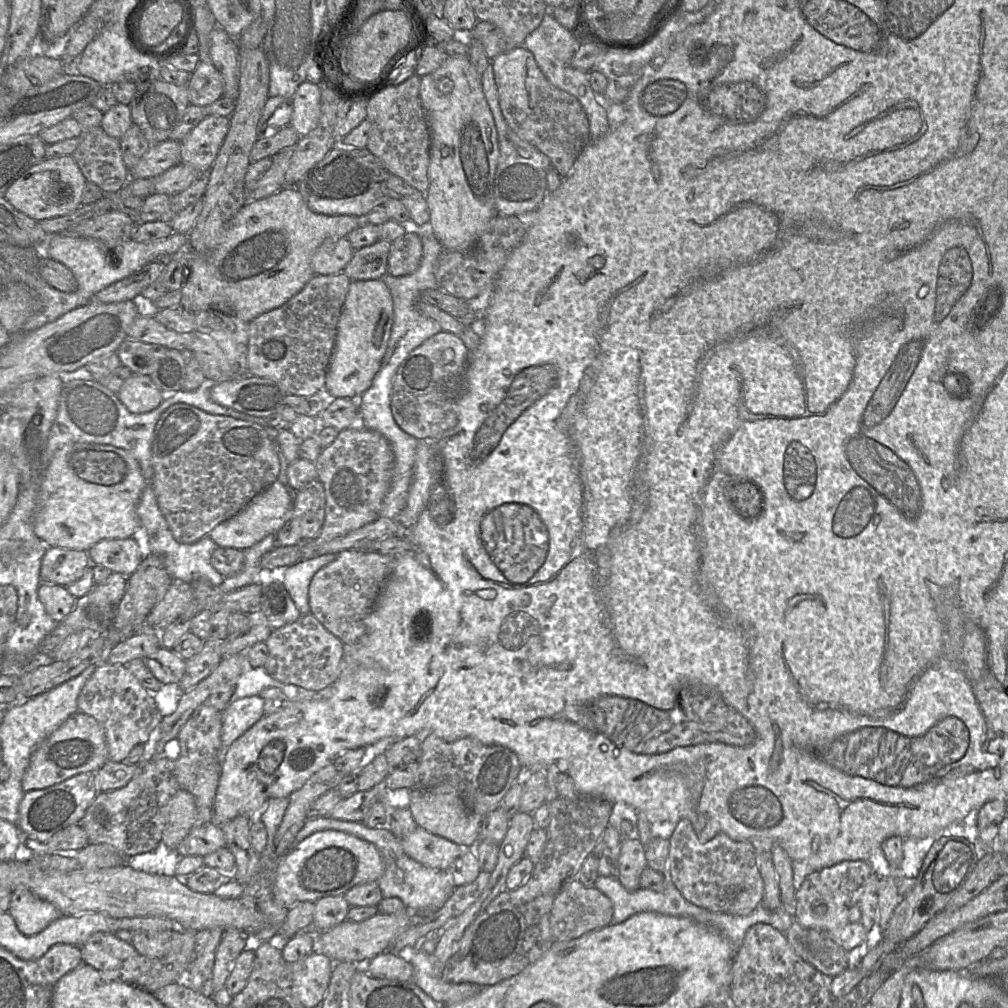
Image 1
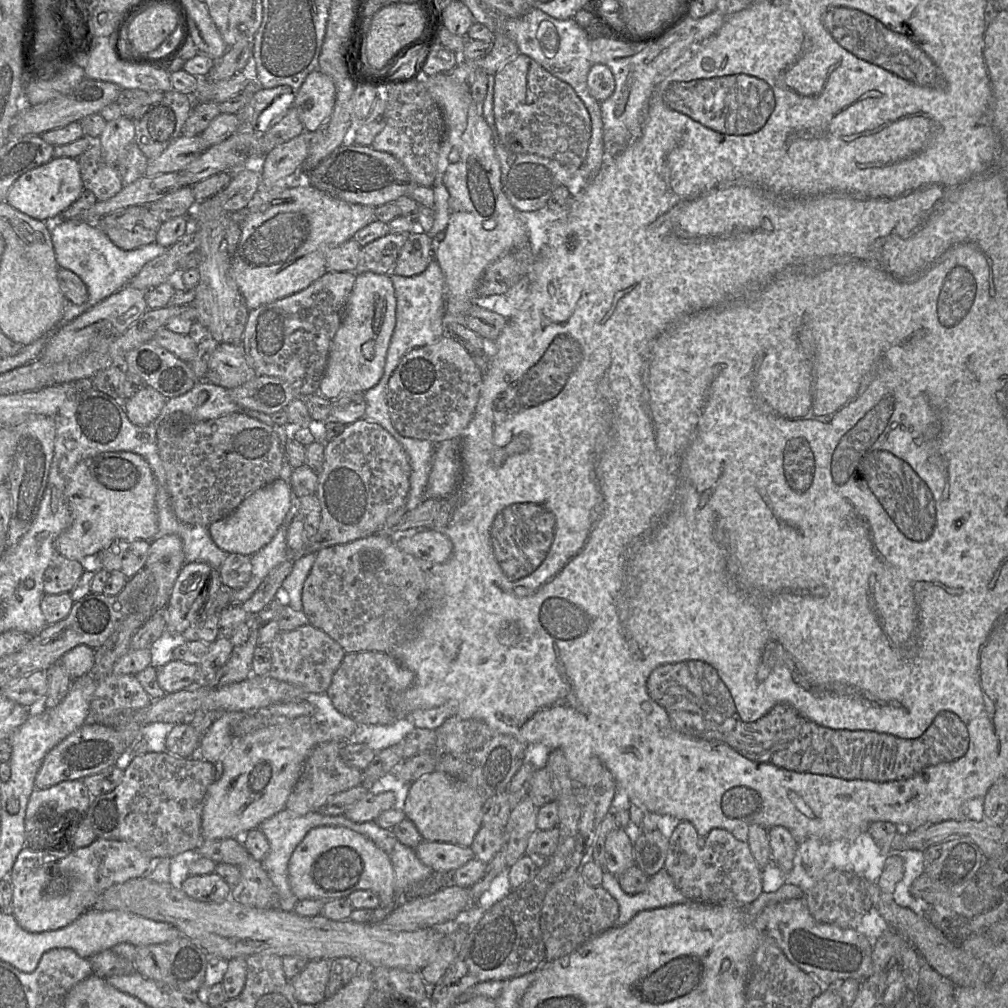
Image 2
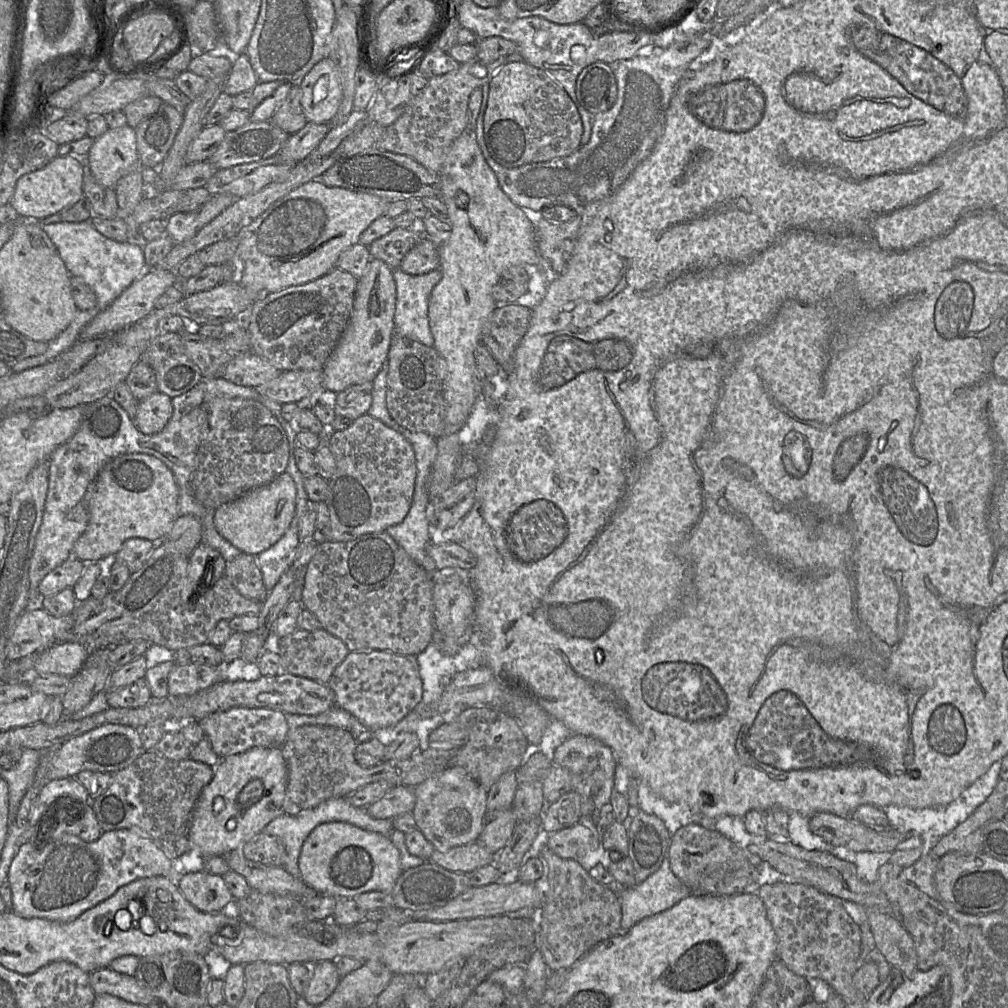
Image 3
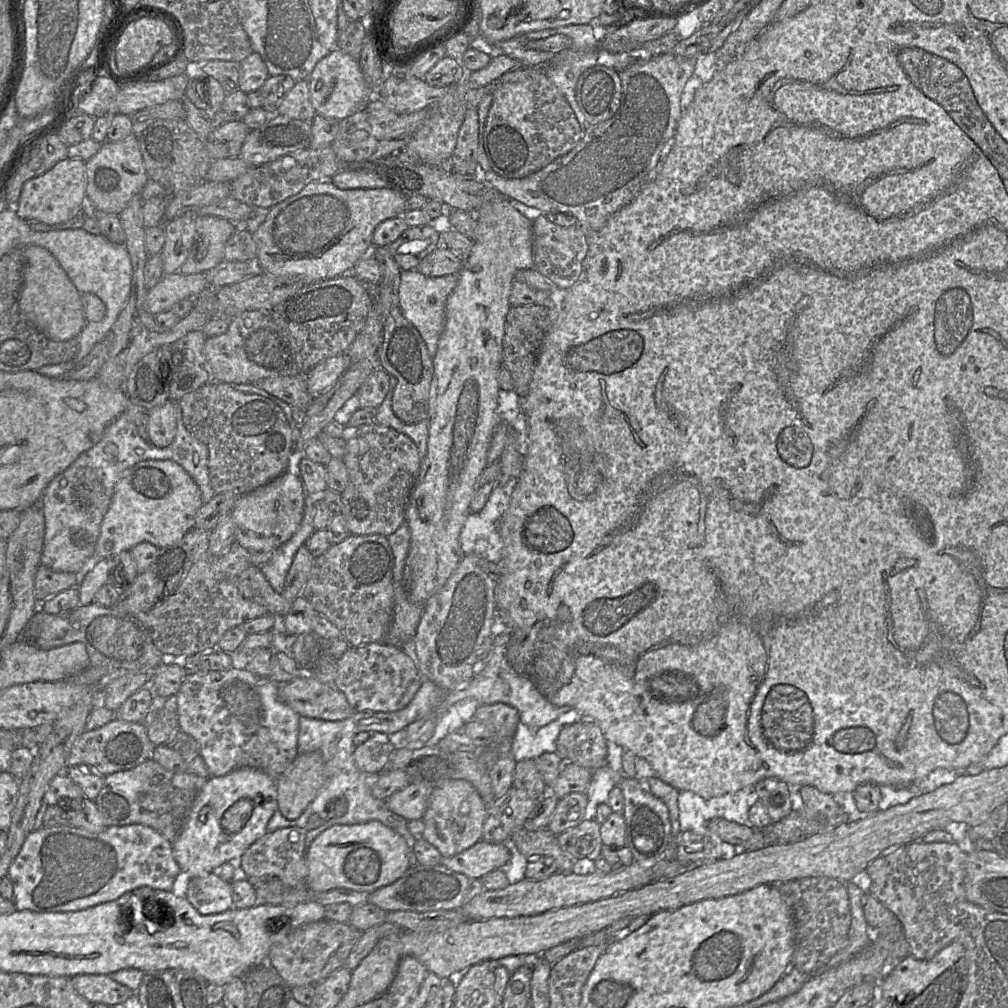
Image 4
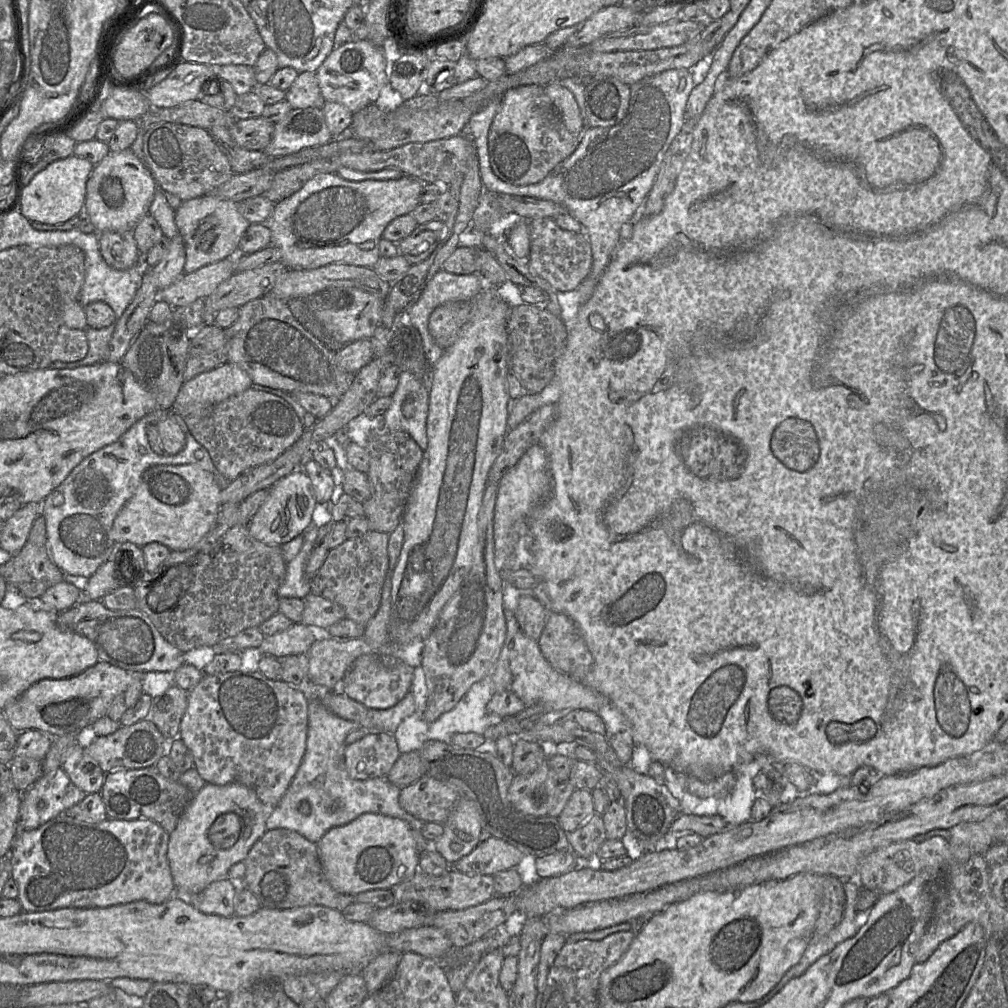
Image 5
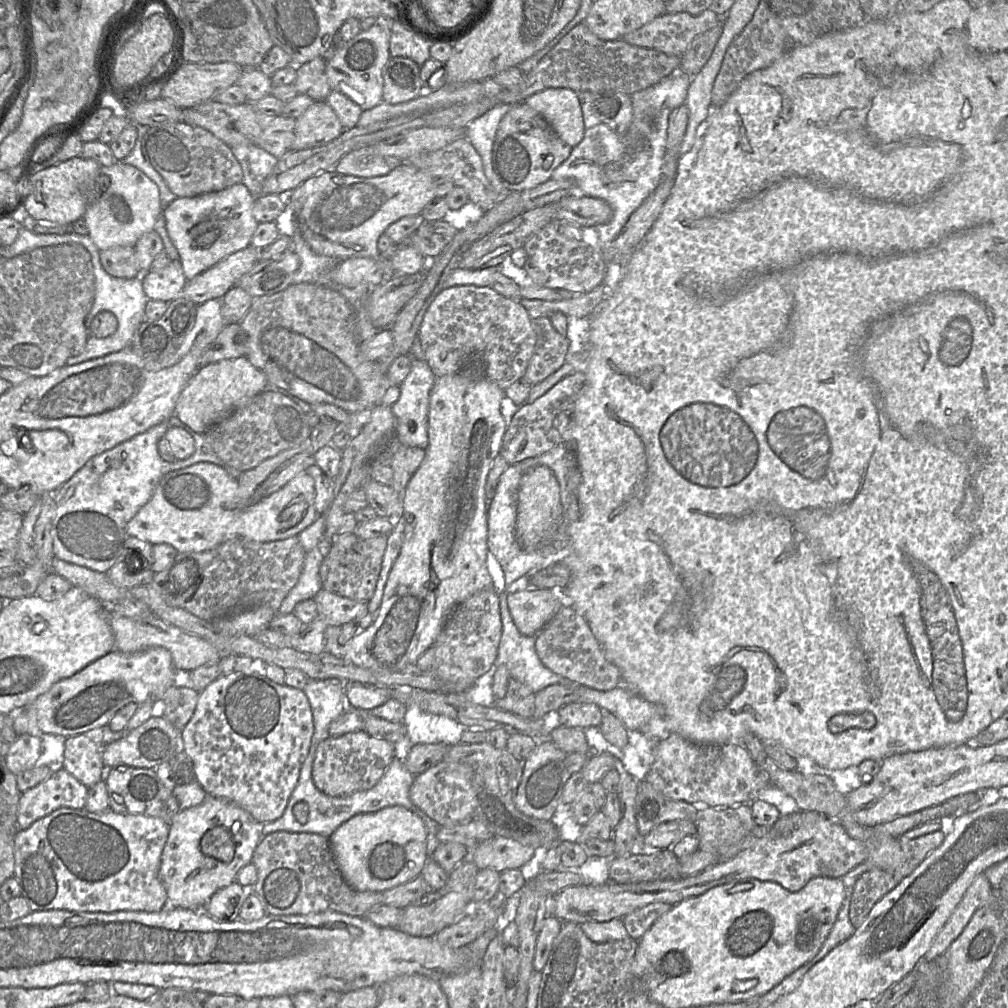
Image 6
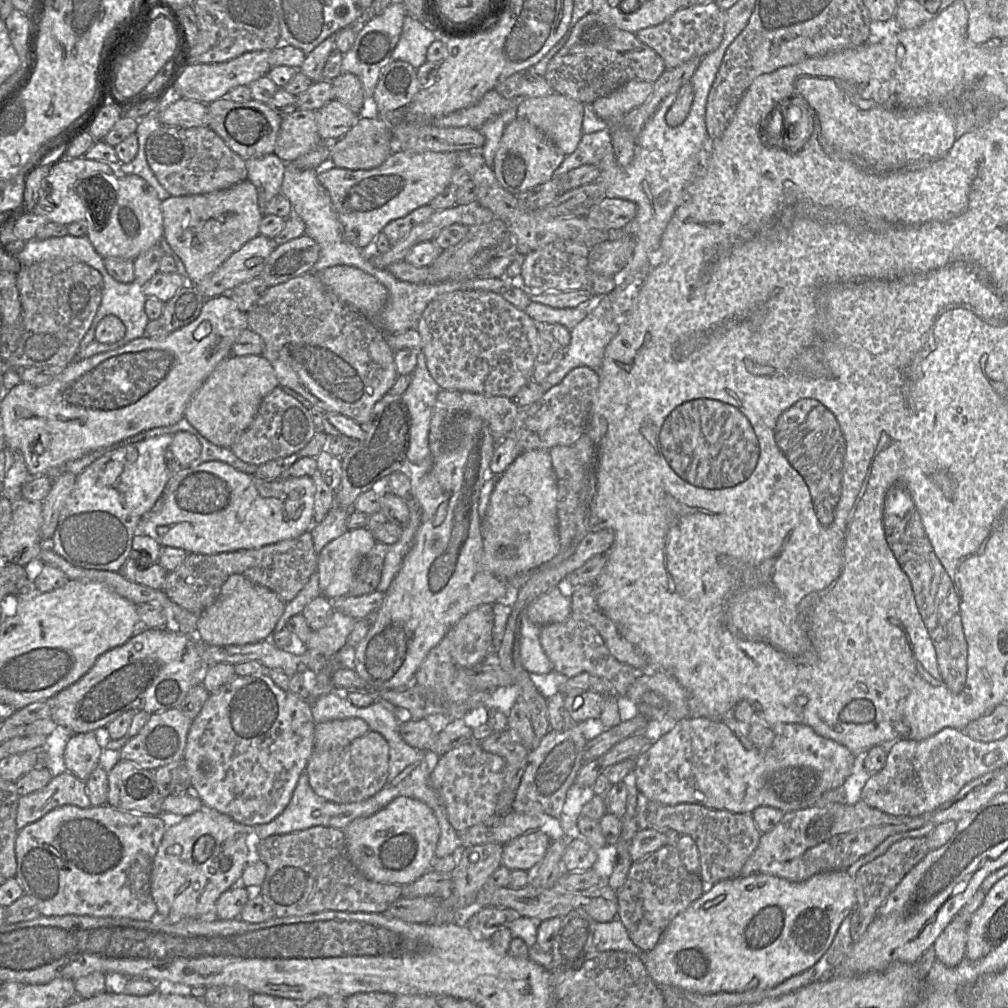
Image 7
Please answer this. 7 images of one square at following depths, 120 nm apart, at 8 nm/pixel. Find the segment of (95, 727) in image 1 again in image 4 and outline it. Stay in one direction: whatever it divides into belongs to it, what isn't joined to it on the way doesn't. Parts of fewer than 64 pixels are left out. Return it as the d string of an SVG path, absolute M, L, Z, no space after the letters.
M115 719L98 729L85 731L77 738L68 756L67 768L88 766L99 775L106 777L139 766L151 758L154 748L143 723Z

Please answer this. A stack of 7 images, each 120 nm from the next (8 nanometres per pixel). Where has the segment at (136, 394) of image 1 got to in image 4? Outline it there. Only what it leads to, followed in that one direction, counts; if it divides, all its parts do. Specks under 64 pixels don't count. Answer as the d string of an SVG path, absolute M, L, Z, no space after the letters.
M168 400L148 410L148 417L149 441L159 448L171 445L177 432L174 401Z

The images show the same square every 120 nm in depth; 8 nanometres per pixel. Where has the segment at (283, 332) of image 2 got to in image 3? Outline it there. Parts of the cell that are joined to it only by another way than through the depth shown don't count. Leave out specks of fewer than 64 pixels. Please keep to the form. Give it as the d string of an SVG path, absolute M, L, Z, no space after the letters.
M334 268L317 280L262 295L251 306L251 352L281 372L322 370L349 323L357 283L349 272Z

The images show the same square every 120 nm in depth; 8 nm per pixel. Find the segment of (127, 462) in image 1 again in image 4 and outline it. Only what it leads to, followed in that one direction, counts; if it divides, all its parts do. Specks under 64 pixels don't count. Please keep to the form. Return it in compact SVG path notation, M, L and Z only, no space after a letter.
M172 460L141 461L126 469L115 485L94 556L112 559L142 542L158 548L171 546L194 528L196 514L202 506L199 487L179 464Z

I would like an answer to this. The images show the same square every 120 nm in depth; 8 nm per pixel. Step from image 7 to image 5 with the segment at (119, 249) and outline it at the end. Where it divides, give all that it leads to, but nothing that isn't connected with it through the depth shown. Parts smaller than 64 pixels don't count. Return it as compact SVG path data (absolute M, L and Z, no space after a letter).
M126 149L111 152L98 164L88 179L85 207L96 232L133 231L136 224L149 213L156 193L156 181L148 167Z

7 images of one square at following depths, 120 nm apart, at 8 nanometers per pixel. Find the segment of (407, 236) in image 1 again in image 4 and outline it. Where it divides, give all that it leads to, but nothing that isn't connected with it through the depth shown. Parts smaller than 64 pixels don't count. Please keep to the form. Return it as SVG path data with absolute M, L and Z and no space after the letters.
M440 245L420 261L416 270L427 277L458 275L463 261L463 258L455 255L444 245Z

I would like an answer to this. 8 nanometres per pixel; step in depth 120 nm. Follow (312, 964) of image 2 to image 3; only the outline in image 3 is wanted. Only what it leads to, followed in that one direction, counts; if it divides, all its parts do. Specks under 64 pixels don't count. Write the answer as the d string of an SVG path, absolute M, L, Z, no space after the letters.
M321 961L311 965L310 982L304 995L313 1006L323 1003L336 989L341 978L333 961Z

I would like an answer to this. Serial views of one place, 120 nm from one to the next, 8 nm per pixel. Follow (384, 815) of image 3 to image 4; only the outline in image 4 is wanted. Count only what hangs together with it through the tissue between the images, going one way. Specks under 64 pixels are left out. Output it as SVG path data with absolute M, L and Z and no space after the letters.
M409 783L386 799L388 809L407 821L422 819L435 786L427 783Z

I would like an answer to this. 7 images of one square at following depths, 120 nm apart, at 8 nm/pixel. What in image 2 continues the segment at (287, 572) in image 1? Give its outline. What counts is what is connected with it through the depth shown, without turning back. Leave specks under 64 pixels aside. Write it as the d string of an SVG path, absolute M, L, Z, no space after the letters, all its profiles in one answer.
M307 554L294 561L293 569L282 584L283 592L279 590L276 598L282 600L283 604L289 605L297 611L303 611L302 590L304 582L315 562L316 554Z

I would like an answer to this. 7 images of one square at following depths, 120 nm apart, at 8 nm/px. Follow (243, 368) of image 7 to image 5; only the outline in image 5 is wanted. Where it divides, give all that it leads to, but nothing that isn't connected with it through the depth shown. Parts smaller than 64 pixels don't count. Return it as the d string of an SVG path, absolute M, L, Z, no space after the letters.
M232 363L201 373L183 383L171 411L182 418L204 407L219 403L228 397L251 388L249 375Z

